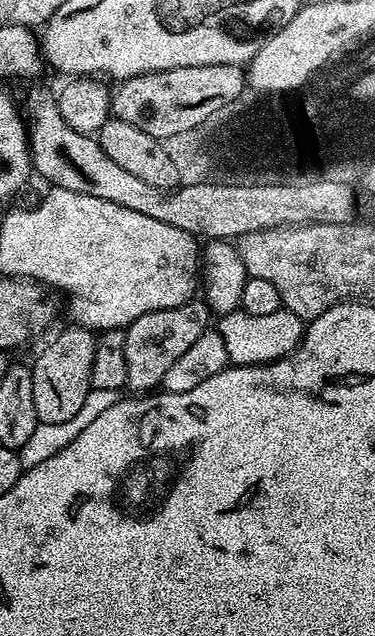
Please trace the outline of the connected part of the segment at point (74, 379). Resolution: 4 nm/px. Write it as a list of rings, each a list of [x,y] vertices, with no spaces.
[[[75,324],[69,325],[69,330],[64,330],[40,355],[36,363],[31,363],[33,376],[34,409],[37,413],[38,422],[46,424],[59,424],[61,420],[70,420],[86,404],[86,396],[91,392],[92,381],[90,380],[90,368],[94,368],[94,348],[96,347],[97,335],[91,330]]]

